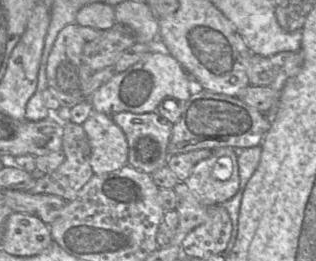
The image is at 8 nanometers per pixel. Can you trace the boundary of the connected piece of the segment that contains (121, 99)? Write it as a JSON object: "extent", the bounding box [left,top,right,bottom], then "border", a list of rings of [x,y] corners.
{"extent":[89,50,191,116],"border":[[[155,50],[127,70],[116,73],[92,94],[89,102],[93,111],[108,116],[119,112],[143,114],[156,111],[165,98],[187,101],[191,96],[190,84],[191,77],[173,56],[164,50]]]}

